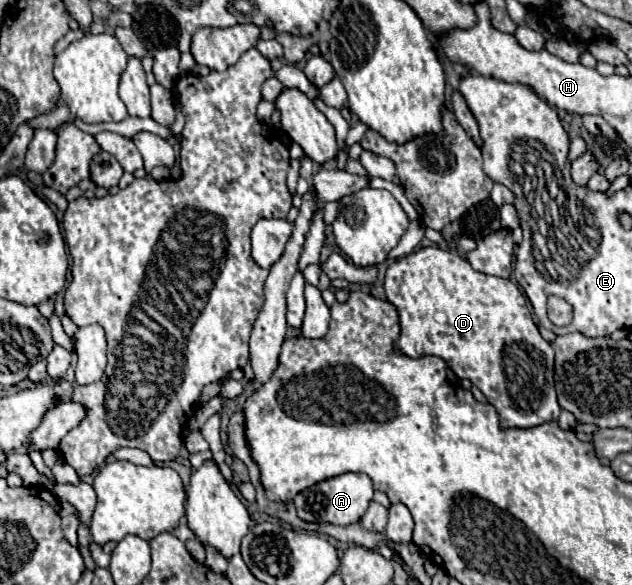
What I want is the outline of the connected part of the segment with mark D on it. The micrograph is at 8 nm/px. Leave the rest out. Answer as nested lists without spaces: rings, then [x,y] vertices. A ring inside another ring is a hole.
[[[422,247],[394,261],[386,269],[384,291],[386,299],[400,315],[402,333],[398,349],[408,357],[442,357],[460,379],[470,379],[472,385],[484,393],[488,403],[498,411],[502,429],[530,429],[558,419],[562,409],[558,405],[552,379],[554,349],[538,333],[528,311],[526,297],[510,279],[474,271],[466,259],[438,247]]]

